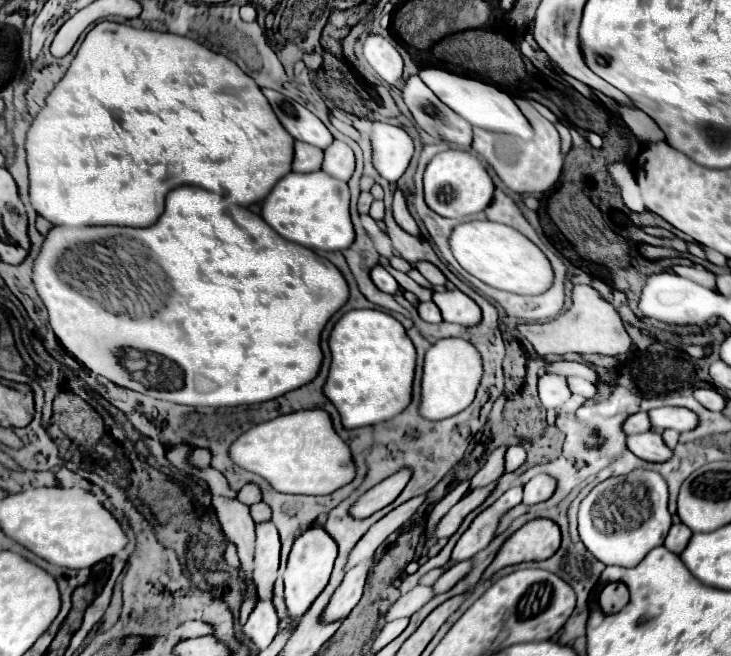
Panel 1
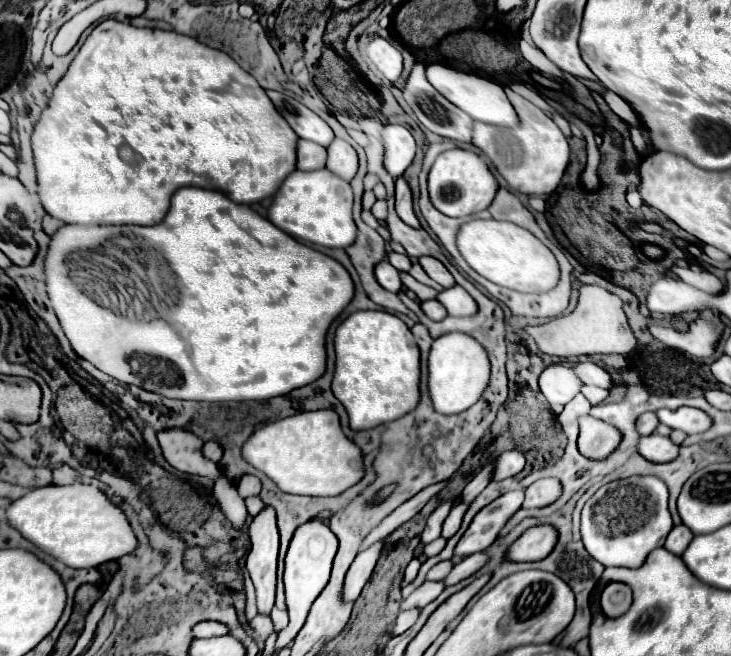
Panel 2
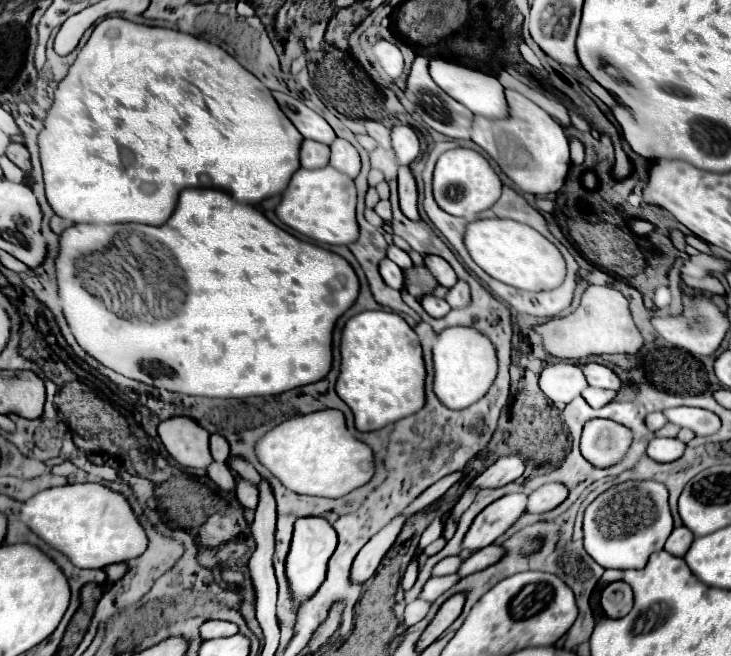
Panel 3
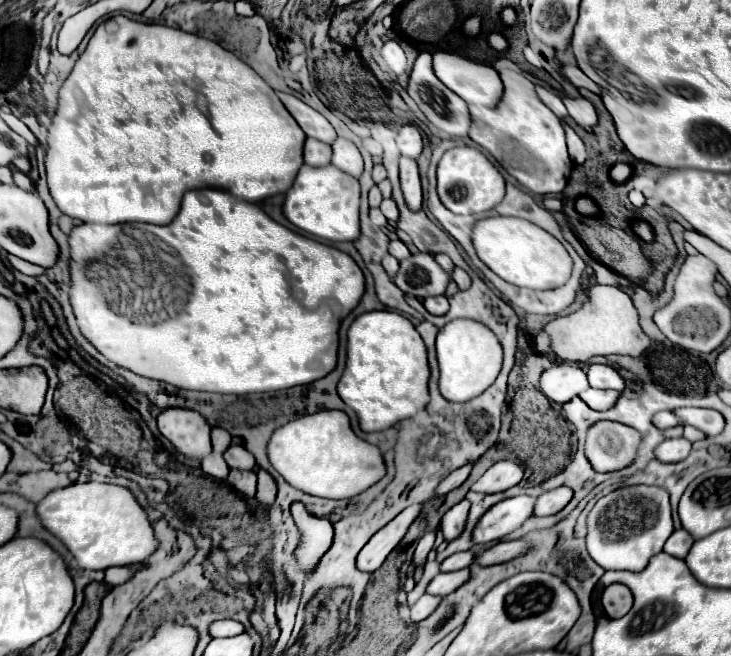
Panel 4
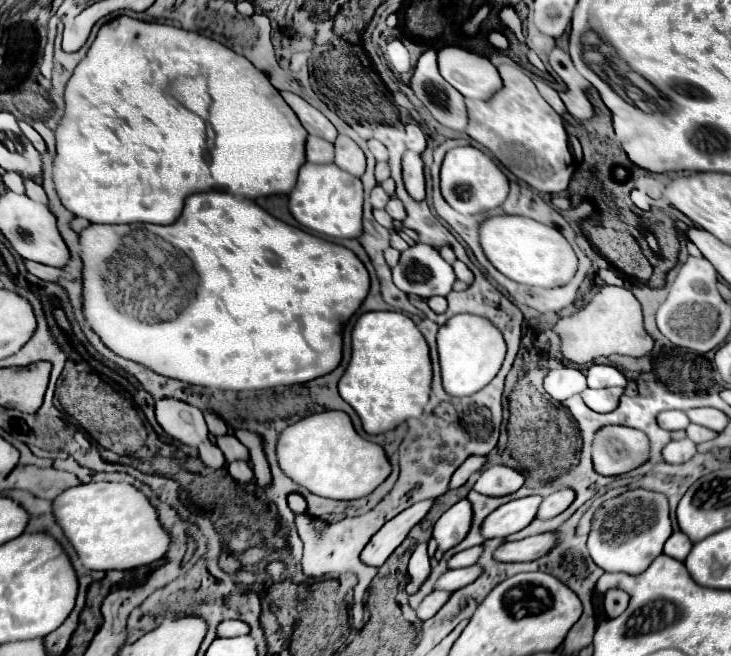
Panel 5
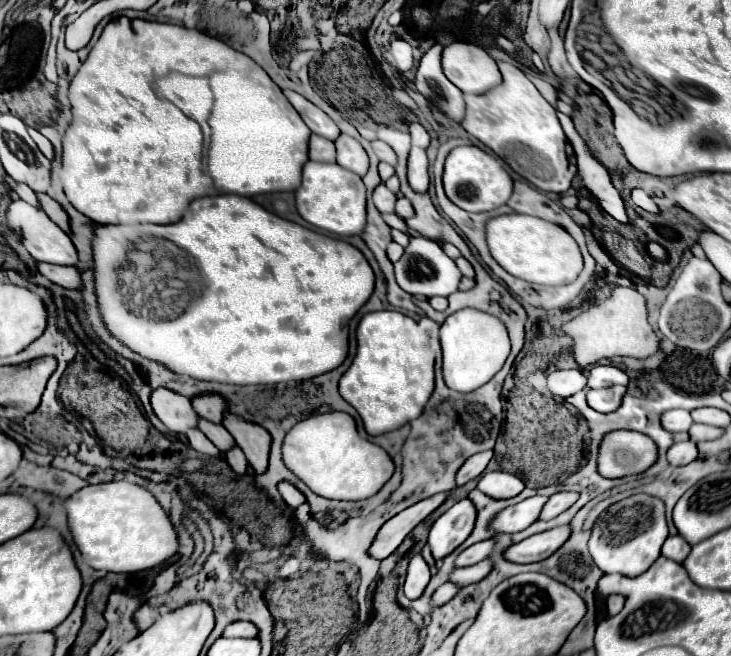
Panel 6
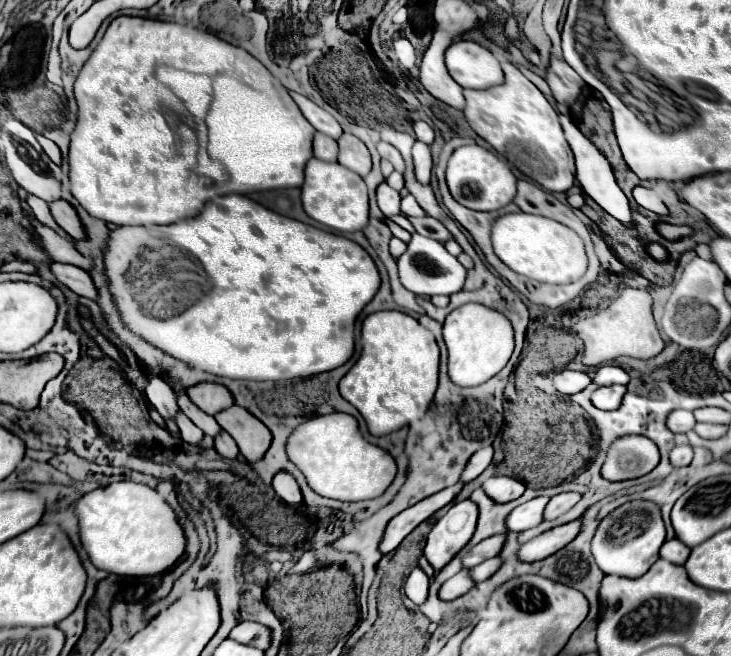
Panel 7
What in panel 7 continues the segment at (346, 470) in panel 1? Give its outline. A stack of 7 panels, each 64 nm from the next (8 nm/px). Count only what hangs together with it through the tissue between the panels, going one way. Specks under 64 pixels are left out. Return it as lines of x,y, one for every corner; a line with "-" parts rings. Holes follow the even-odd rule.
342,412
316,416
300,424
288,438
288,458
306,476
308,486
316,494
334,500
358,502
376,498
396,476
394,458
386,450
366,442
356,418

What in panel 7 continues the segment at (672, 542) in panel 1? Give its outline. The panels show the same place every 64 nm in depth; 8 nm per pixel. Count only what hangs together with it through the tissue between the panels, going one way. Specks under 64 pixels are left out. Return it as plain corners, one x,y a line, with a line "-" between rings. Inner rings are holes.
672,538
672,540
666,540
660,548
660,558
672,562
672,564
684,564
690,556
690,548
680,542
678,538

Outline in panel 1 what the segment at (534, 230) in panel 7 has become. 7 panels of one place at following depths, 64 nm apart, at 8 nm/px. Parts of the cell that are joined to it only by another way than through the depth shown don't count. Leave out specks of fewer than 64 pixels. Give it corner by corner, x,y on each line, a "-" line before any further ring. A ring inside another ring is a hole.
472,220
466,224
458,224
452,230
448,242
458,264
468,274
492,288
512,294
540,294
552,286
554,274
548,258
536,244
532,244
526,236
510,226
490,220

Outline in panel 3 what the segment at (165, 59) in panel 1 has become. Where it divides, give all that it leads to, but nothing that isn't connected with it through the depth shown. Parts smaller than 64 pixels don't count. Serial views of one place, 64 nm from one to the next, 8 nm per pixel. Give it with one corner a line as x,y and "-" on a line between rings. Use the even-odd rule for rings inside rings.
106,18
106,20
102,20
94,28
90,40
78,52
78,58
70,66
66,78
58,84
56,94
54,94
54,102
52,102
52,106
48,110
48,116
44,118
44,128
38,134
38,148
40,148
40,162
42,162
42,174
44,174
46,200
48,200
50,208
54,210
56,216
66,218
66,220
70,220
74,224
140,222
140,224
160,226
172,214
172,210
176,206
176,198
178,198
180,190
184,190
184,188
214,188
224,190
224,192
228,192
237,201
246,202
246,204
258,204
264,198
280,194
288,186
290,176
300,168
300,160
298,160
300,142
302,142
300,132
282,114
282,110
278,108
278,104
272,98
270,90
254,74
246,72
246,68
242,68
228,52
224,52
222,48
218,48
214,44
208,44
206,40
194,38
194,36
178,32
178,30
142,26
142,24
128,22
124,18
-
220,104
226,104
224,108
232,108
232,114
236,110
236,112
244,112
244,116
252,116
252,120
248,120
248,128
252,128
252,132
256,132
256,134
248,134
250,136
250,144
226,144
228,140
220,138
218,124
222,124
222,120
220,118
216,120
214,118
216,112
212,112
212,108
220,106

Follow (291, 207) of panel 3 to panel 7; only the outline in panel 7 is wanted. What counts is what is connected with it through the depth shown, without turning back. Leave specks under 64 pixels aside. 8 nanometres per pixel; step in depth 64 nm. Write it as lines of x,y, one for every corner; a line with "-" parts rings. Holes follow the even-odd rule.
310,158
306,164
306,178
302,184
300,200
302,200
304,212
312,220
316,220
316,222
320,222
332,230
358,232
368,224
366,184
356,172
344,168
338,162
324,162
324,160

